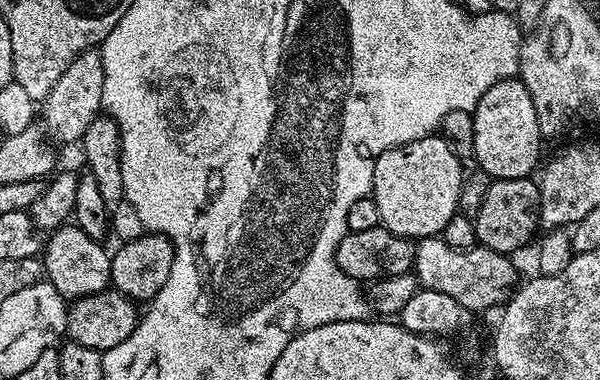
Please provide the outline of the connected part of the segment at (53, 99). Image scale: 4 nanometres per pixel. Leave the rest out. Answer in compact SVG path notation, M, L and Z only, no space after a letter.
M92 48L81 52L69 68L65 68L65 73L57 84L53 84L53 92L44 98L41 103L43 109L42 129L46 137L52 143L55 142L75 142L78 143L83 137L85 128L100 113L103 101L101 100L101 87L105 85L105 68L99 55L98 49Z

